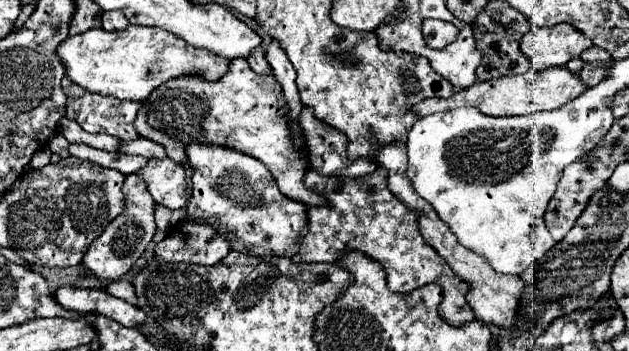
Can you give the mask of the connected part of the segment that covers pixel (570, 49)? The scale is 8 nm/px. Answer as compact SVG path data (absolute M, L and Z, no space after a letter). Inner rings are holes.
M560 23L554 27L532 27L522 39L522 53L530 59L532 68L538 71L546 67L564 67L572 57L578 57L582 51L590 47L592 47L592 41L568 23Z

